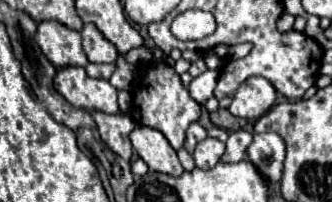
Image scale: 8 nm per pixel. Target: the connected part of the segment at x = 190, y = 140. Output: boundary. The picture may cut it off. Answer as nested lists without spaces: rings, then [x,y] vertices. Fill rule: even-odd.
[[[191,123],[189,125],[189,129],[187,129],[187,139],[185,139],[185,149],[189,151],[189,153],[193,153],[193,149],[195,149],[195,145],[199,143],[199,141],[203,141],[207,137],[207,131],[199,125],[199,123]]]

